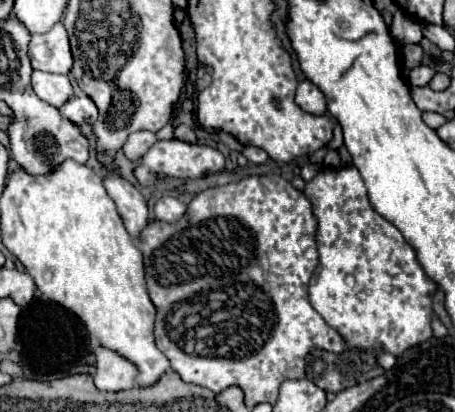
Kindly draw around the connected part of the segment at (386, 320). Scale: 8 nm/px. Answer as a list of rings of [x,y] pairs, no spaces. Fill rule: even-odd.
[[[356,166],[324,168],[310,182],[306,182],[304,194],[314,206],[318,218],[318,254],[320,262],[310,278],[310,304],[324,318],[326,324],[336,328],[350,348],[358,348],[368,364],[374,364],[378,352],[390,352],[400,356],[406,348],[416,346],[432,338],[432,294],[436,284],[426,276],[416,260],[412,246],[404,240],[402,232],[382,218],[368,200],[366,184]]]

